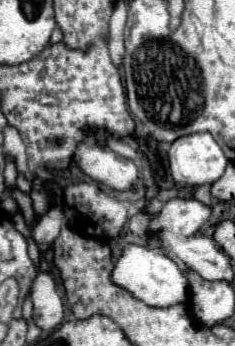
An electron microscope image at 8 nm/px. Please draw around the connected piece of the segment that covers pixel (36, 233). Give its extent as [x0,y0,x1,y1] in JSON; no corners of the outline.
[32,205,62,251]

